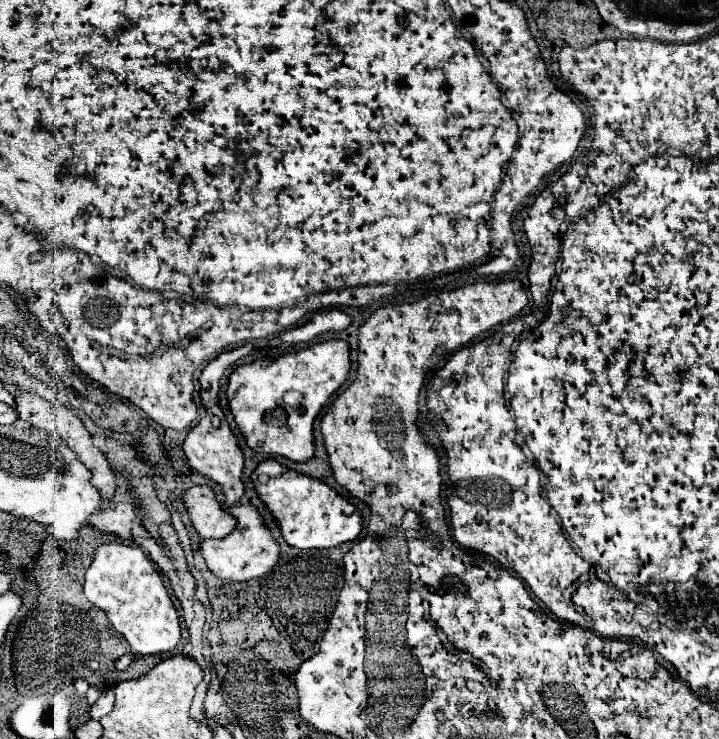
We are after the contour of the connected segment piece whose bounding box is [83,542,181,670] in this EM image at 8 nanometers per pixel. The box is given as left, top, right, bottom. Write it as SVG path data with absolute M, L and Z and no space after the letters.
M107 542L97 546L93 562L85 574L83 590L87 600L105 610L113 628L133 646L132 652L115 663L118 670L125 670L133 662L135 654L163 654L171 652L179 644L179 614L167 594L155 562L141 548L123 542Z

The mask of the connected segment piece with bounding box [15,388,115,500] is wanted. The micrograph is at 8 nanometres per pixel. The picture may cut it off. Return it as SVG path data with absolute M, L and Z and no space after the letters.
M15 388L15 404L17 404L17 412L19 412L19 418L21 420L27 420L29 424L41 428L41 430L47 430L47 432L53 432L53 434L59 434L67 444L69 448L73 448L81 462L93 472L93 486L97 486L101 490L101 496L111 500L113 494L115 494L115 478L113 478L113 470L107 462L107 458L103 456L103 452L93 444L93 438L91 434L87 432L87 428L83 426L81 418L67 406L53 406L51 402L43 400L39 394L35 394L33 390L25 390L25 388Z

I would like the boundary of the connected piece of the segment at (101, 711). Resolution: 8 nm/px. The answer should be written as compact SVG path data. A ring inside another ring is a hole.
M103 692L103 696L91 706L91 718L95 718L95 720L103 718L105 714L111 712L113 704L115 704L115 694L113 692Z

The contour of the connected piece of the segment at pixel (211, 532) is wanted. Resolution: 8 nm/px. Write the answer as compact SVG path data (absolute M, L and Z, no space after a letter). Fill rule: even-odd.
M193 486L185 492L183 502L201 538L225 538L237 530L237 518L221 506L209 486Z

